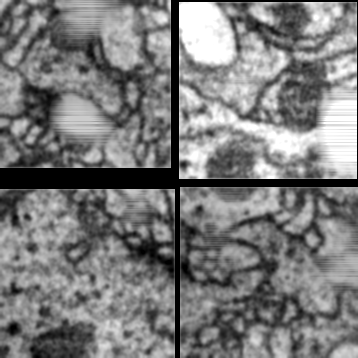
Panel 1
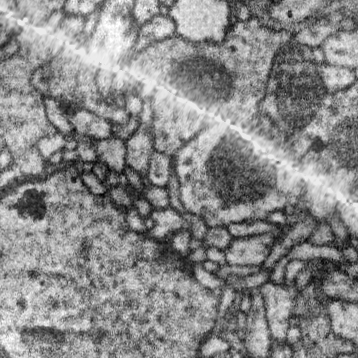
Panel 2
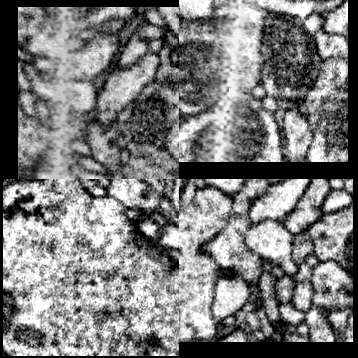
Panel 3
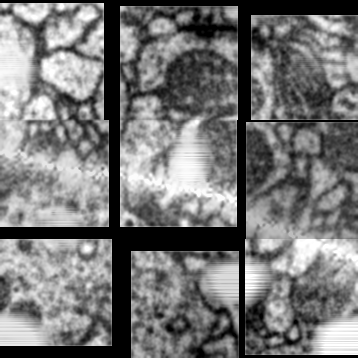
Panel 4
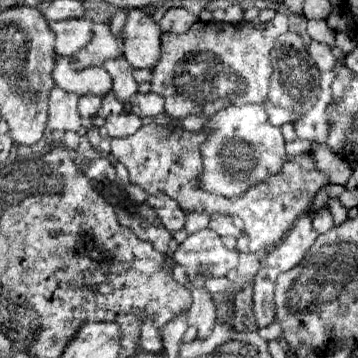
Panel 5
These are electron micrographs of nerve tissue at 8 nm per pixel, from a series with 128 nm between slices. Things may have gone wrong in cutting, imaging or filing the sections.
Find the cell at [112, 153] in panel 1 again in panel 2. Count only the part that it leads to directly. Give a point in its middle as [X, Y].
[140, 147]

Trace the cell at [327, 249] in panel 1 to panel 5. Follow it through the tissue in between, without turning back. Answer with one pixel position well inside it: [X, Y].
[314, 126]

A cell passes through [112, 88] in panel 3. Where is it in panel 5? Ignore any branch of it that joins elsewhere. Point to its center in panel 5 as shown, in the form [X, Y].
[302, 236]

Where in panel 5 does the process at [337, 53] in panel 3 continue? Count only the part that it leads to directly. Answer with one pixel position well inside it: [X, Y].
[322, 54]

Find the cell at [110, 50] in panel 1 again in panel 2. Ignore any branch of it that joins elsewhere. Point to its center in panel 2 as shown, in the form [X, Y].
[115, 35]

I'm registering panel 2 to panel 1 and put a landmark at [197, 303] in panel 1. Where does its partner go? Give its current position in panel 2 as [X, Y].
[203, 298]

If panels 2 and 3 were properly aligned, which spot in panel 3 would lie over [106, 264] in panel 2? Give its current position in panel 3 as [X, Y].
[101, 267]

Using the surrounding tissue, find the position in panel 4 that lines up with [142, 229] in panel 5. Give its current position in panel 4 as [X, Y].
[146, 218]

